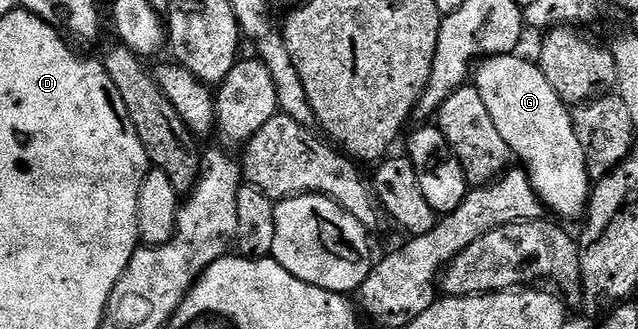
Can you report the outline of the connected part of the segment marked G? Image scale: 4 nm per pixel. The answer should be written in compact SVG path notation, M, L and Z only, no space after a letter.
M520 56L483 58L474 69L474 87L478 95L482 95L482 103L486 103L498 135L506 139L509 154L521 161L517 162L532 180L541 202L551 212L553 209L556 213L583 214L588 207L590 178L569 106L564 104L558 91L550 87L550 79L542 75L539 64L532 62L531 65Z

